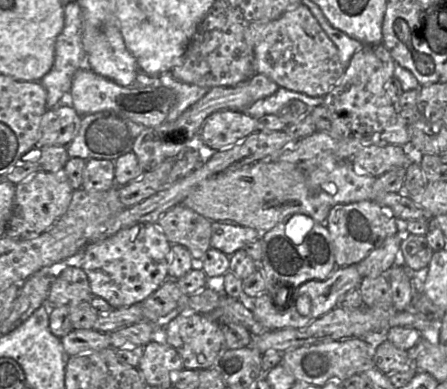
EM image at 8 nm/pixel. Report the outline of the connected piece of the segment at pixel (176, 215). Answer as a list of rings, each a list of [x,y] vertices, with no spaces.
[[[183,204],[166,211],[157,225],[172,245],[185,246],[193,258],[202,259],[211,247],[211,220]]]

